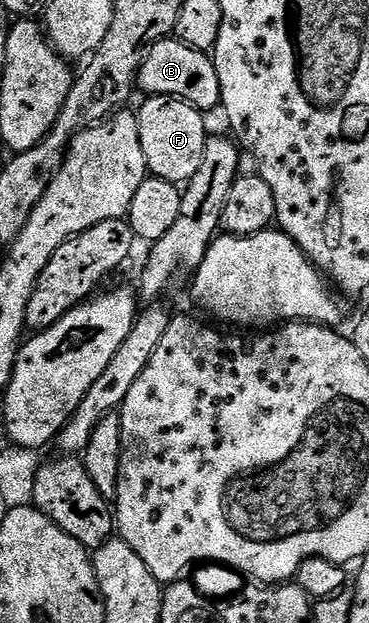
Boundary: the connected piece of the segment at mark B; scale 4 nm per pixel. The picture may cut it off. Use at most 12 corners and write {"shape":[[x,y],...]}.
{"shape":[[176,38],[155,42],[136,87],[175,96],[202,114],[221,102],[208,52]]}

